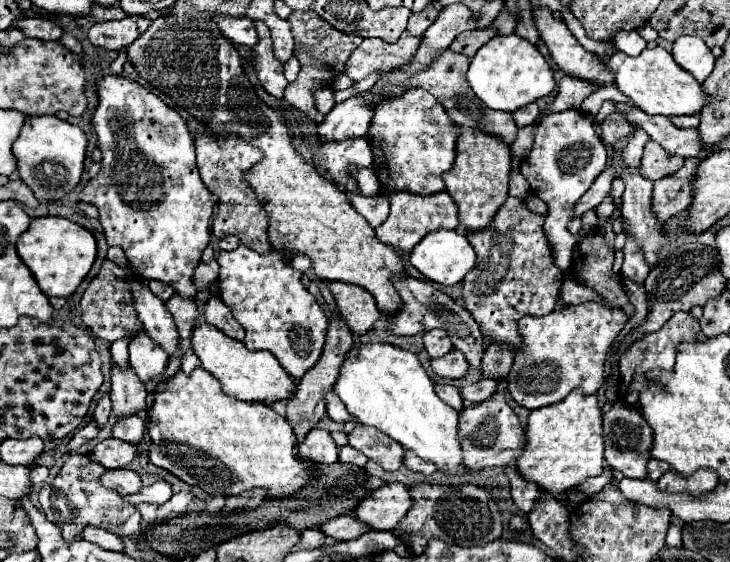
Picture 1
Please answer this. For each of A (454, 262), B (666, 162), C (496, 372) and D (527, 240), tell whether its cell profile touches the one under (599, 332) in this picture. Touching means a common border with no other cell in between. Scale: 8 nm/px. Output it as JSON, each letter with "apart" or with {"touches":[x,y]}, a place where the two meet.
{"A":"apart","B":"apart","C":{"touches":[511,366]},"D":{"touches":[518,325]}}

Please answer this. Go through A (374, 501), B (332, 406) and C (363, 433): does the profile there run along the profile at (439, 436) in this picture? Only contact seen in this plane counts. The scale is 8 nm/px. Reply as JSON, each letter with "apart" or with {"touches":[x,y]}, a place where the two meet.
{"A":"apart","B":{"touches":[344,404]},"C":{"touches":[384,434]}}

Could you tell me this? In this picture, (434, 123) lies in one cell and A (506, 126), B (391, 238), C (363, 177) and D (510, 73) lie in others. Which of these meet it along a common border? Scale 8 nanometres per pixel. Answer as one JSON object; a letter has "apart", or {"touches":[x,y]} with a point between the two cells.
{"A":{"touches":[439,103]},"B":{"touches":[409,193]},"C":{"touches":[377,181]},"D":"apart"}

